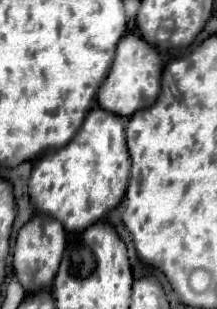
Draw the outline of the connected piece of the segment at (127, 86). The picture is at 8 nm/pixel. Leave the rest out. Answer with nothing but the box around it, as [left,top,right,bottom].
[97,33,163,117]

